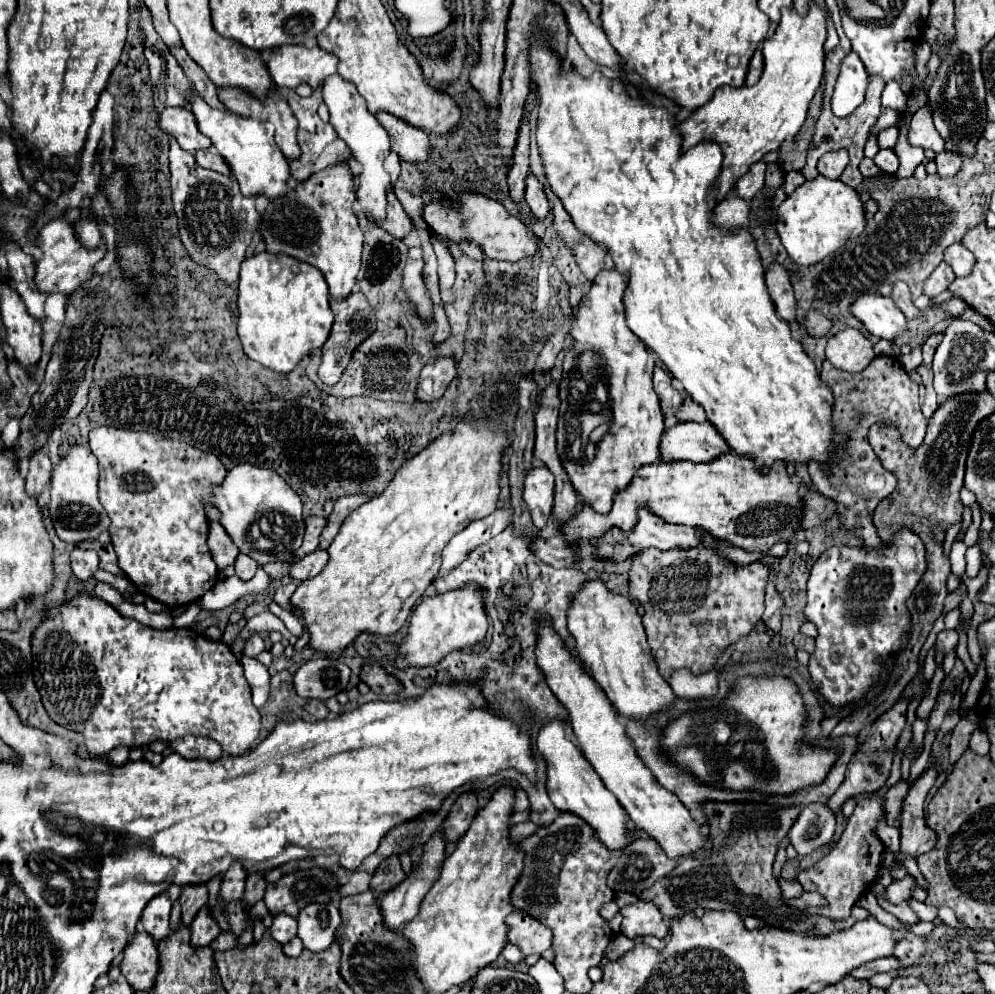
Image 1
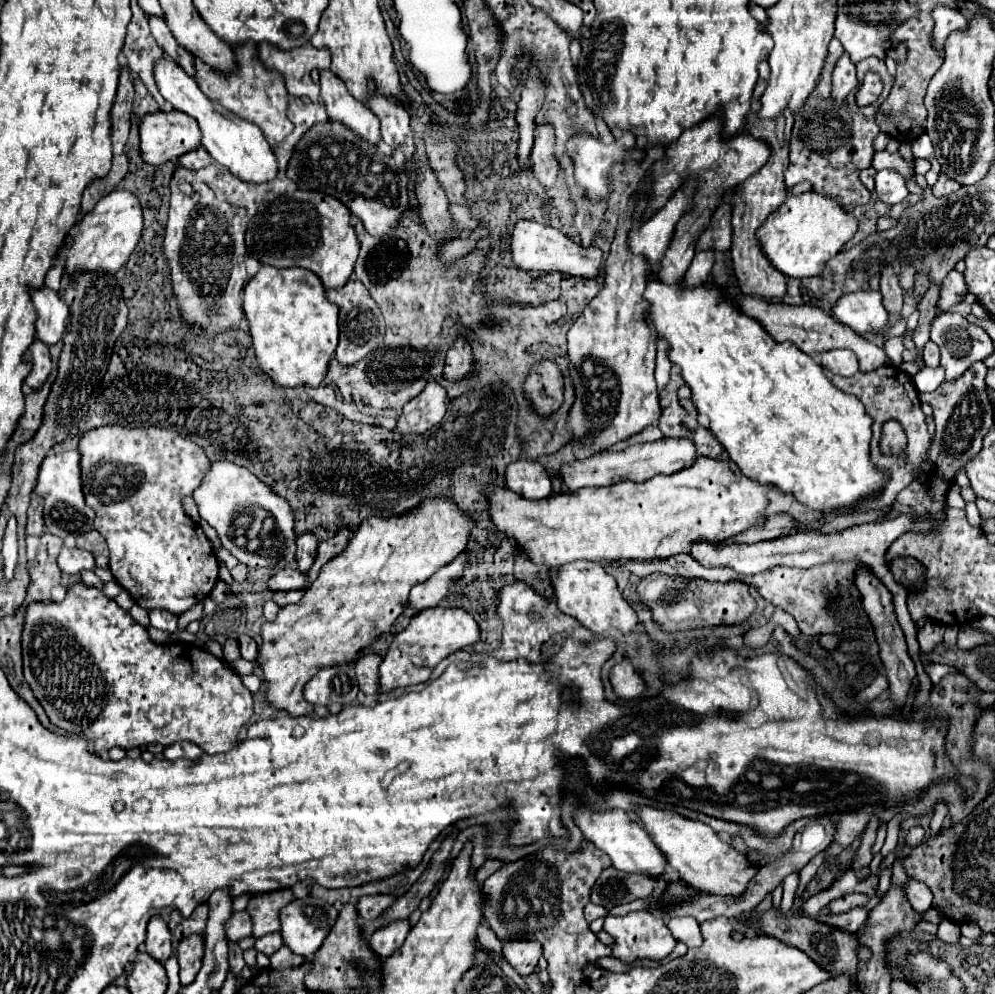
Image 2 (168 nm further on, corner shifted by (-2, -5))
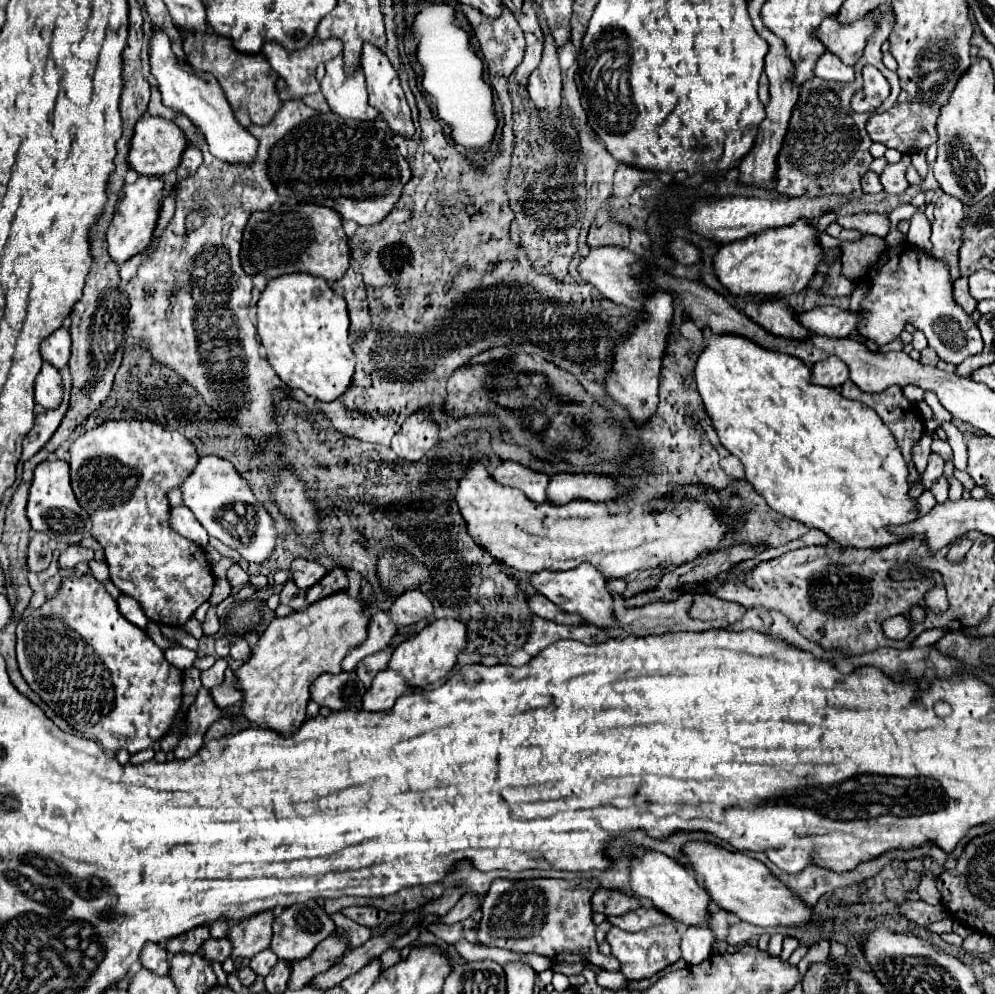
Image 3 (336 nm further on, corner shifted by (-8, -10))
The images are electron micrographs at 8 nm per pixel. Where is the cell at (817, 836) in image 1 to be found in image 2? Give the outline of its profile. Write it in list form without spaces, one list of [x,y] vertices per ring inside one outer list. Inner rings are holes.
[[[796,873],[788,875],[788,877],[784,879],[782,887],[784,887],[784,895],[782,895],[780,913],[782,913],[782,915],[786,915],[786,913],[790,911],[790,907],[792,907],[792,901],[794,901],[794,893],[796,893],[796,887],[798,887],[798,875],[796,875]]]

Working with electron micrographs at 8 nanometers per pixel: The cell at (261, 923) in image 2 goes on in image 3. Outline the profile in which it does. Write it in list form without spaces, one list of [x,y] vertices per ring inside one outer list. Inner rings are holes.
[[[274,912],[254,914],[252,918],[244,918],[244,922],[236,922],[228,932],[228,938],[234,944],[232,958],[252,958],[258,952],[270,948],[272,922]]]

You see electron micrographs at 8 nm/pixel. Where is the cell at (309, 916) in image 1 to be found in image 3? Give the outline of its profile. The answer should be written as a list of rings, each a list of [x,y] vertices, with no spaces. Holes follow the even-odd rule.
[[[310,900],[310,902],[304,902],[304,904],[292,904],[280,916],[276,916],[276,920],[274,920],[274,938],[272,938],[270,948],[276,952],[278,958],[302,960],[302,958],[308,958],[308,954],[312,954],[312,950],[322,940],[332,936],[334,932],[336,932],[334,920],[330,918],[330,914],[316,900]]]

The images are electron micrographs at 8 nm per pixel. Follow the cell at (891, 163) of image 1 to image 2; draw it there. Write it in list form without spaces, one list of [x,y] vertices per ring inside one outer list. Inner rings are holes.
[[[882,169],[876,173],[876,195],[880,201],[888,205],[896,205],[908,195],[906,181],[900,173],[892,169]]]

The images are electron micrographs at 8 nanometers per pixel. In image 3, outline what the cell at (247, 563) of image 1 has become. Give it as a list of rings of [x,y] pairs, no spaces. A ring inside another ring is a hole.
[[[234,564],[234,566],[228,570],[228,582],[230,582],[234,588],[246,586],[248,580],[250,580],[250,576],[246,574],[246,570],[242,570],[240,564]]]

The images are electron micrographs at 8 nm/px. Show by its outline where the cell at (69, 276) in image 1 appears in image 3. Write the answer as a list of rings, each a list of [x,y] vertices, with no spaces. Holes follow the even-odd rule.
[[[140,176],[134,184],[126,184],[122,188],[122,198],[120,202],[124,202],[124,206],[116,208],[114,220],[108,228],[108,246],[110,246],[110,258],[116,264],[122,264],[126,260],[130,260],[132,256],[140,254],[142,250],[148,248],[150,240],[152,240],[152,232],[156,226],[156,218],[158,218],[158,210],[160,210],[160,202],[162,202],[162,178],[154,176]]]

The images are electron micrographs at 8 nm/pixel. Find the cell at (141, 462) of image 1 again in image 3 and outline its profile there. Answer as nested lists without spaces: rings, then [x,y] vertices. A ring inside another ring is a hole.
[[[110,420],[102,426],[88,430],[76,438],[70,446],[70,474],[74,494],[84,510],[90,510],[92,530],[90,534],[102,544],[106,562],[110,566],[110,580],[114,586],[140,602],[148,620],[156,624],[182,626],[192,618],[194,610],[206,602],[214,590],[212,566],[206,552],[192,540],[180,536],[170,528],[170,502],[168,492],[178,488],[184,478],[194,470],[198,462],[194,444],[180,432],[170,432],[164,426],[150,420]]]

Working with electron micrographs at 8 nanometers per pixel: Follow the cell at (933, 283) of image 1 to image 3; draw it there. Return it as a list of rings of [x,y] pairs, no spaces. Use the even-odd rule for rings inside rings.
[[[958,278],[954,282],[954,300],[968,314],[972,314],[976,310],[976,300],[968,292],[968,278]]]

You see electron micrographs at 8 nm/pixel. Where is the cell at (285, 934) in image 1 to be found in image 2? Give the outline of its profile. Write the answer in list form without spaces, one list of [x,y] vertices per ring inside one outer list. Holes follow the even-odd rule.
[[[278,933],[274,935],[266,935],[266,937],[260,937],[256,939],[256,953],[264,953],[264,955],[272,955],[274,951],[278,951],[282,945],[282,937],[278,937]]]

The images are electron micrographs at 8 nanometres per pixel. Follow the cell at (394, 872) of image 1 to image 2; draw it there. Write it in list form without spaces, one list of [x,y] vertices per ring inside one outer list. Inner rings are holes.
[[[366,895],[356,901],[356,911],[360,919],[376,921],[392,903],[394,903],[392,895]]]

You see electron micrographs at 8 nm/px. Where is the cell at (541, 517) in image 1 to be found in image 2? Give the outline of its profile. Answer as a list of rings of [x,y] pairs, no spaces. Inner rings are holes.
[[[518,459],[506,467],[506,487],[526,499],[546,499],[552,495],[552,481],[538,461]]]

